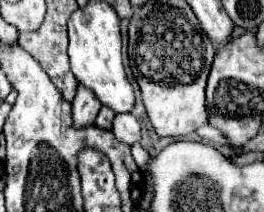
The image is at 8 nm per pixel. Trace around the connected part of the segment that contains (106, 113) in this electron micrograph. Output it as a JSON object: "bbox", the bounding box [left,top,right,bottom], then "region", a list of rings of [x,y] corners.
{"bbox":[95,107,115,129],"region":[[[101,107],[101,111],[99,111],[99,115],[97,115],[97,119],[95,119],[95,125],[97,127],[101,127],[101,129],[111,129],[111,125],[113,125],[113,117],[115,117],[115,113],[111,111],[111,109],[103,109]]]}

